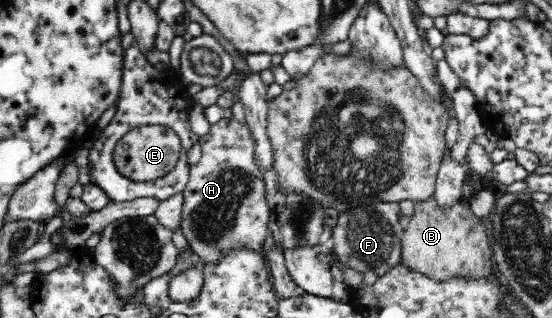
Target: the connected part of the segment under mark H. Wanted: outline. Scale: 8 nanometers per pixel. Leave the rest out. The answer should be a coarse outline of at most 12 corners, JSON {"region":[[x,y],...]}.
{"region":[[233,116],[199,137],[181,229],[200,266],[264,254],[270,207]]}

